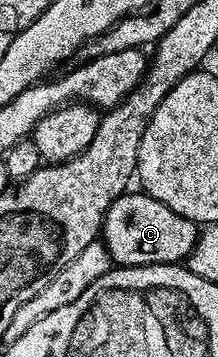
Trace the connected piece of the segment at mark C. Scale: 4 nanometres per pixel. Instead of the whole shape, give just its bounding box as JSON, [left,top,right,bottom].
[99,190,198,267]

